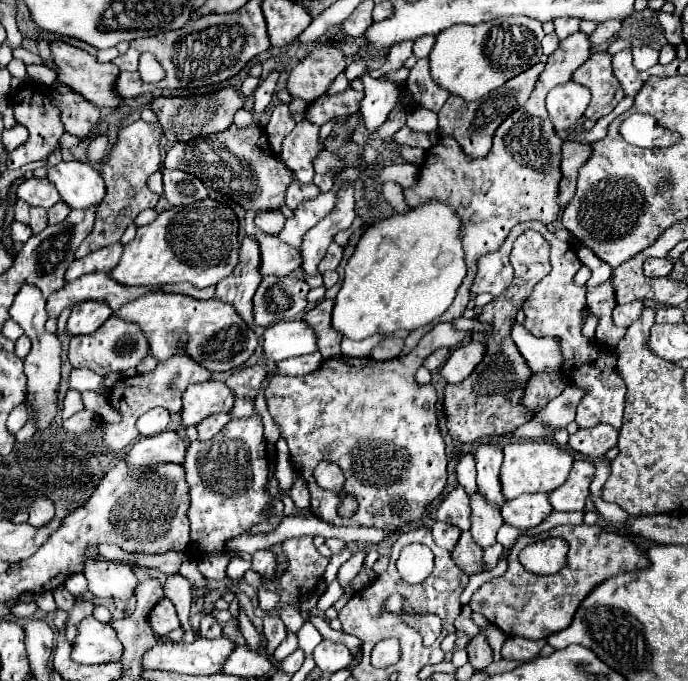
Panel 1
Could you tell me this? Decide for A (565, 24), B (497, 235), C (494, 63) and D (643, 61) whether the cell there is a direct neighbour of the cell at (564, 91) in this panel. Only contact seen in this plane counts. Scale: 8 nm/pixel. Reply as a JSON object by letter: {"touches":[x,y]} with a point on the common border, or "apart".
{"A":"apart","B":{"touches":[546,107]},"C":"apart","D":"apart"}

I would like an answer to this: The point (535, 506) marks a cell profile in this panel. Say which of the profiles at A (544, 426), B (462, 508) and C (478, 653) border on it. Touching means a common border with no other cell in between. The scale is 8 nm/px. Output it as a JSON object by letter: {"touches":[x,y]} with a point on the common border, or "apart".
{"A":"apart","B":"apart","C":"apart"}

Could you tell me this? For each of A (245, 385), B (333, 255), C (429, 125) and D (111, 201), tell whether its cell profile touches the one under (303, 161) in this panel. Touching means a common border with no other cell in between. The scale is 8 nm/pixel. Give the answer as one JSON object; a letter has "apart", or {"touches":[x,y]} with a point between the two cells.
{"A":"apart","B":"apart","C":"apart","D":"apart"}

